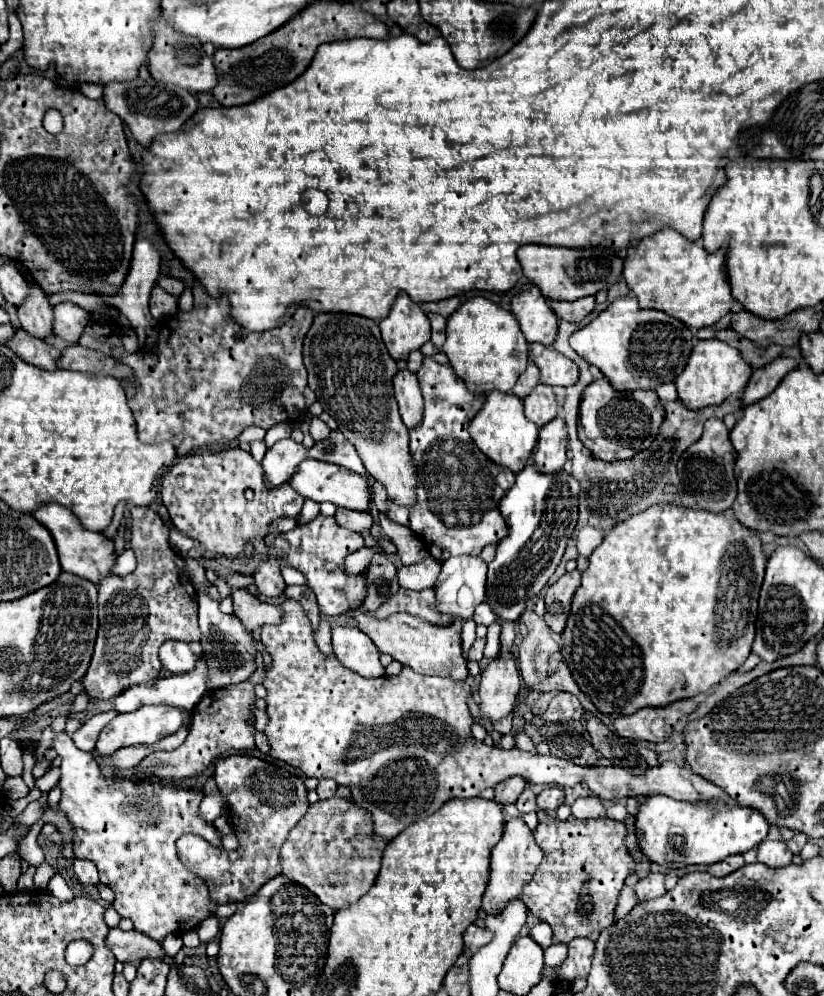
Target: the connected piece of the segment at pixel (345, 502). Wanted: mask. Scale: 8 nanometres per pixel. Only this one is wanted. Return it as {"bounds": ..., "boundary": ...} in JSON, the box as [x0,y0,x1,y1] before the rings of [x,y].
{"bounds":[290,458,372,512],"boundary":[[[306,458],[298,466],[290,484],[294,484],[294,490],[298,494],[302,494],[304,498],[310,498],[310,500],[316,500],[316,502],[332,502],[332,504],[348,508],[348,510],[370,512],[370,500],[372,500],[370,480],[366,476],[350,472],[342,466],[336,466],[336,464],[330,464],[330,462],[318,462],[314,458]]]}

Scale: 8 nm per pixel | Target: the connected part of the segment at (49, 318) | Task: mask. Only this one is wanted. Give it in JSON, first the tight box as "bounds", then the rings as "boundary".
{"bounds":[18,284,54,340],"boundary":[[[30,284],[30,294],[26,302],[18,306],[18,316],[20,316],[22,328],[34,338],[44,340],[54,332],[52,330],[52,322],[54,322],[52,306],[48,304],[44,292],[34,284]]]}

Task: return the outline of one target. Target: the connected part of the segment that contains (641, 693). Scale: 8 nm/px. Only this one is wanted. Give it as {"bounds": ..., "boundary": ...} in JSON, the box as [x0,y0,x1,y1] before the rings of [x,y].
{"bounds":[562,504,766,716],"boundary":[[[656,504],[644,510],[642,514],[630,516],[624,522],[618,522],[602,540],[602,544],[588,558],[590,564],[582,572],[582,586],[576,590],[572,608],[568,614],[566,628],[562,632],[562,658],[570,668],[572,678],[580,686],[580,690],[592,700],[592,704],[608,716],[628,716],[646,706],[666,706],[674,700],[684,700],[690,696],[698,696],[708,692],[712,686],[720,684],[728,674],[736,672],[746,658],[750,656],[750,648],[754,642],[754,622],[758,610],[758,592],[764,580],[766,556],[762,552],[762,542],[758,534],[750,528],[744,528],[738,520],[726,520],[724,514],[712,514],[706,510],[692,510],[676,504]]]}

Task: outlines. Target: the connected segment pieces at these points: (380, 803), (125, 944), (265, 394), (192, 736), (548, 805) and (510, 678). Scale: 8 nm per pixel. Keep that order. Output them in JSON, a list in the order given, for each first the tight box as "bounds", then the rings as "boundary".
[{"bounds":[260,600,736,840],"boundary":[[[286,600],[282,604],[282,610],[282,624],[264,626],[260,632],[260,642],[272,658],[272,664],[264,670],[266,678],[262,682],[266,688],[264,700],[268,716],[264,734],[270,742],[270,756],[302,770],[308,778],[332,778],[338,784],[348,786],[352,792],[352,802],[372,814],[374,832],[384,840],[392,840],[408,824],[434,814],[446,800],[474,798],[482,790],[494,788],[496,784],[512,776],[520,776],[528,784],[558,784],[562,788],[570,788],[586,780],[590,790],[606,802],[622,802],[628,796],[640,794],[666,794],[674,800],[690,800],[694,804],[698,800],[722,800],[722,804],[736,806],[736,802],[730,800],[730,796],[722,788],[696,776],[688,766],[680,768],[674,762],[664,762],[662,766],[650,768],[642,776],[632,776],[628,774],[628,770],[618,766],[582,768],[552,754],[528,754],[518,748],[500,748],[500,752],[494,752],[494,748],[476,742],[470,732],[470,724],[474,722],[474,718],[470,716],[466,704],[470,694],[470,686],[466,682],[456,682],[452,678],[440,676],[422,676],[416,674],[412,668],[402,668],[398,676],[366,680],[354,670],[338,664],[336,656],[324,656],[318,650],[312,638],[310,620],[306,618],[302,606],[296,600]]]},{"bounds":[106,928,164,964],"boundary":[[[110,928],[106,936],[106,948],[116,956],[122,964],[140,964],[144,958],[158,960],[160,954],[164,954],[160,942],[148,938],[146,934],[140,934],[136,930],[124,932],[120,928]]]},{"bounds":[80,282,316,456],"boundary":[[[198,282],[192,292],[194,308],[170,316],[172,320],[160,334],[154,352],[138,350],[126,354],[118,332],[110,324],[88,324],[80,338],[84,348],[104,352],[132,366],[138,386],[124,382],[124,390],[138,422],[140,440],[144,444],[172,442],[178,456],[188,456],[202,448],[228,444],[248,426],[268,430],[280,422],[304,420],[316,396],[306,382],[302,340],[316,312],[300,306],[292,320],[280,328],[246,332],[230,320],[230,304],[226,298],[210,298]]]},{"bounds":[136,682,256,782],"boundary":[[[252,682],[236,684],[230,688],[218,688],[206,694],[192,712],[184,744],[172,752],[152,752],[150,756],[146,756],[146,760],[142,760],[140,766],[136,766],[136,770],[156,776],[162,782],[182,782],[186,778],[204,772],[210,766],[210,762],[220,756],[252,750],[256,734],[256,728],[248,724],[248,716],[252,714],[252,700],[254,700]]]},{"bounds":[536,788,564,812],"boundary":[[[546,788],[536,796],[536,802],[538,802],[538,810],[544,812],[556,810],[564,802],[564,792],[562,788]]]},{"bounds":[480,650,520,720],"boundary":[[[502,650],[486,666],[480,680],[480,708],[490,720],[502,720],[510,714],[516,704],[520,690],[520,674],[516,668],[516,658],[512,650]]]}]

